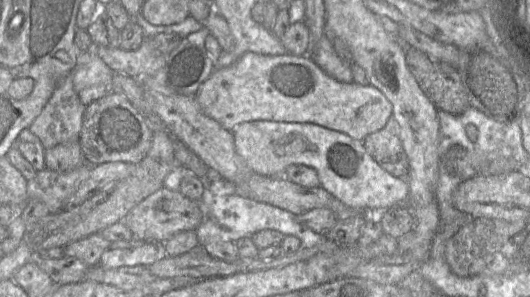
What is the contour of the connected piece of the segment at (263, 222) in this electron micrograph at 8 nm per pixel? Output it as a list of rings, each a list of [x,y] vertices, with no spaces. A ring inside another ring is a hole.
[[[204,184],[204,193],[202,199],[197,202],[202,212],[202,222],[196,229],[199,245],[205,249],[205,246],[215,241],[235,242],[242,237],[251,237],[256,232],[264,229],[273,229],[280,231],[285,236],[293,235],[300,239],[305,248],[313,247],[326,240],[326,237],[316,233],[310,228],[301,224],[296,215],[265,202],[259,202],[242,196],[228,194],[219,194],[215,192],[208,184]]]

